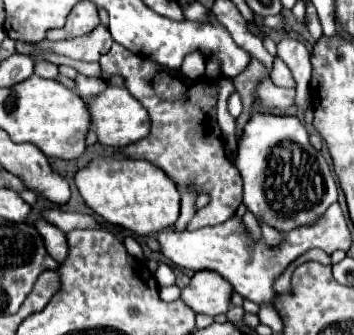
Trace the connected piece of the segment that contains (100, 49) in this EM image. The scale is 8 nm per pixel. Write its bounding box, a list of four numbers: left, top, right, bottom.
[37,25,111,61]

